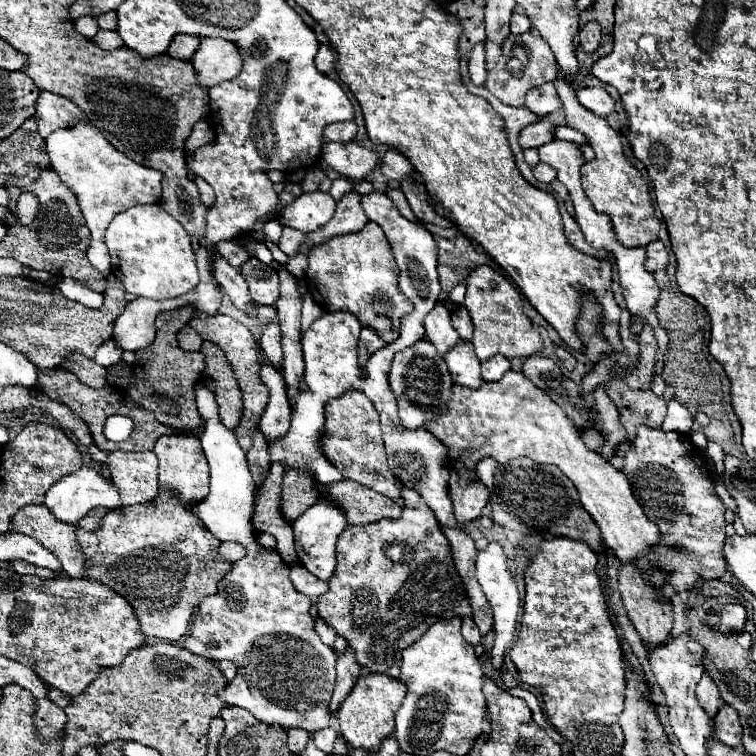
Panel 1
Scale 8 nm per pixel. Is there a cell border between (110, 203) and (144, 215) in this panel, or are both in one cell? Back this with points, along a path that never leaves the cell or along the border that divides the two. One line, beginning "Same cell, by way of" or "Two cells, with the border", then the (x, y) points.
Two cells, with the border (112, 273), (111, 256), (109, 256), (109, 249), (105, 242), (105, 232), (113, 218), (119, 212), (124, 212), (133, 206), (160, 204)

